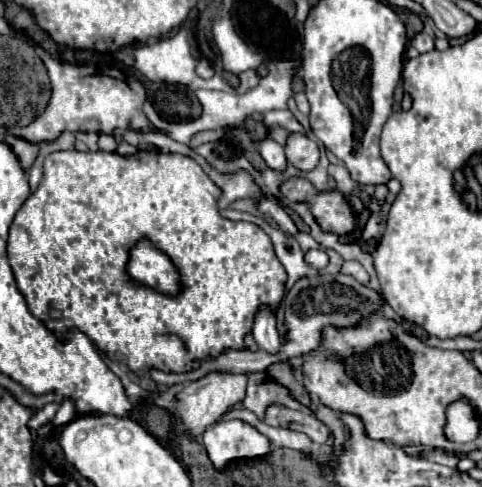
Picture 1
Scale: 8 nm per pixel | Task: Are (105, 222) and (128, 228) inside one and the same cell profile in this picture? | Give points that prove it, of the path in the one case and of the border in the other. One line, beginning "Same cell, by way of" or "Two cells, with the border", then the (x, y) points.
Same cell, by way of (125, 225)

